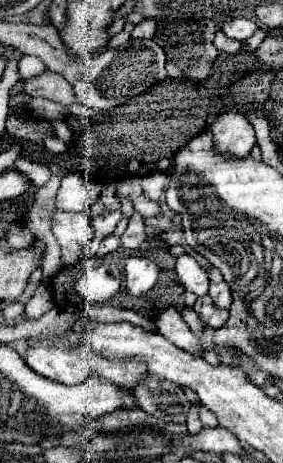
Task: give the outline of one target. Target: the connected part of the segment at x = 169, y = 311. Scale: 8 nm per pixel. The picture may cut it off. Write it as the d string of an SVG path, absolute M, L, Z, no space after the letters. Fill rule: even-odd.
M168 306L156 316L156 328L170 342L178 344L178 348L188 348L188 352L194 352L196 356L200 356L200 350L204 346L194 336L194 332L190 332L188 324L182 318L182 312L176 306Z

